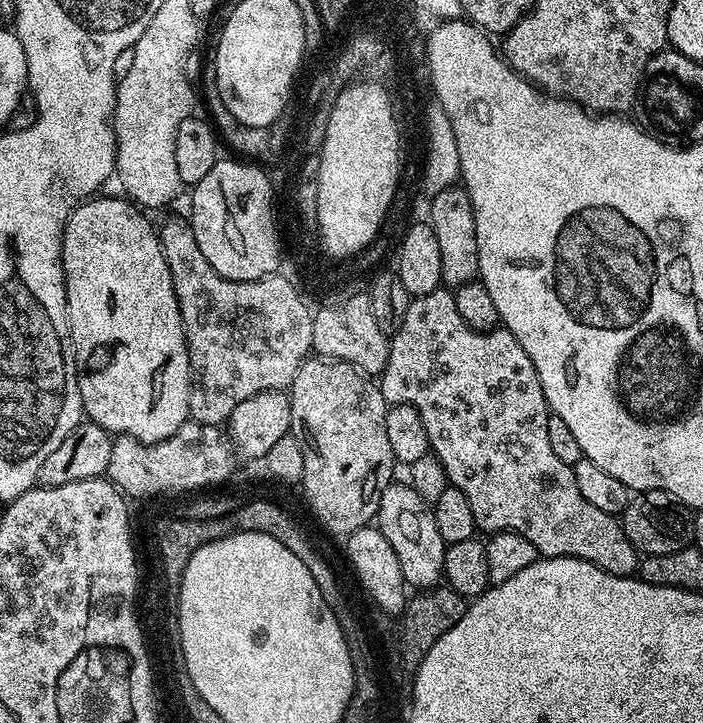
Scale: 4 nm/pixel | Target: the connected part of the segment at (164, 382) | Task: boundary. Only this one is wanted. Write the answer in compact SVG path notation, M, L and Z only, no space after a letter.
M97 195L73 207L64 226L62 255L64 258L64 285L68 299L68 329L72 331L71 351L74 353L76 365L76 381L80 387L80 407L83 415L91 423L102 426L109 434L133 436L143 444L157 444L184 421L189 419L188 394L190 391L190 369L188 366L188 343L182 326L182 314L178 310L178 298L174 294L174 282L170 278L170 266L166 266L166 258L162 254L162 246L157 229L147 220L141 209L127 199L115 200L112 196Z

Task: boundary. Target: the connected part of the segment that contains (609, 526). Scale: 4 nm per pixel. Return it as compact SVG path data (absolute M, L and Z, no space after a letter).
M443 286L425 296L417 296L411 301L406 316L402 320L401 328L391 337L390 358L386 362L386 370L379 377L378 383L380 393L384 395L389 405L406 403L418 410L418 414L422 418L422 426L426 426L431 455L438 457L442 462L448 475L449 485L461 488L466 494L466 500L470 502L470 508L474 510L474 522L481 533L517 532L526 538L526 542L530 542L536 547L537 553L541 557L573 556L582 558L615 576L632 576L637 571L638 553L630 542L630 538L626 538L623 523L617 517L606 514L606 510L598 510L598 506L586 502L586 498L582 498L582 494L578 491L578 482L574 482L572 465L562 462L562 458L554 455L554 449L550 447L550 437L546 435L550 409L544 397L542 382L538 378L538 370L534 370L534 362L530 362L526 350L522 350L522 346L518 346L518 338L514 338L514 334L510 334L507 328L497 326L491 332L474 330L462 318L462 314L458 314L455 295Z

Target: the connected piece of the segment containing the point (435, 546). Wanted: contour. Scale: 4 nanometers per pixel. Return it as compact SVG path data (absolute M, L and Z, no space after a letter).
M393 482L388 485L380 499L374 524L386 542L390 542L394 554L398 554L398 566L402 566L404 583L409 589L427 590L437 587L444 580L444 539L442 534L438 534L438 522L429 501L423 500L411 484Z

